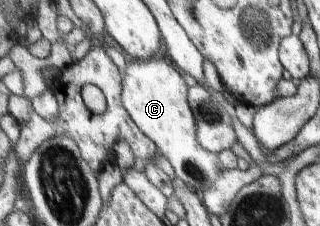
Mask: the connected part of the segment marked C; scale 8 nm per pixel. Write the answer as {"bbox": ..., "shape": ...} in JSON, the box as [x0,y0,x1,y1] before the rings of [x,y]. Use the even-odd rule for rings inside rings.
{"bbox":[121,56,224,197],"shape":[[[159,56],[151,60],[133,60],[130,65],[126,65],[124,72],[121,99],[138,127],[156,143],[160,153],[168,159],[175,170],[175,175],[183,179],[197,195],[203,197],[205,193],[212,191],[217,186],[224,169],[220,164],[218,153],[199,142],[197,117],[189,100],[190,87],[185,77],[178,71],[178,67],[167,57]]]}

